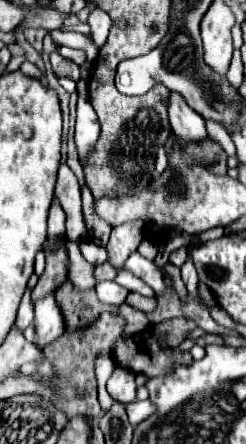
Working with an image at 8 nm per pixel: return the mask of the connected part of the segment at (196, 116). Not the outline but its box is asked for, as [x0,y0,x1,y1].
[168,91,206,143]

